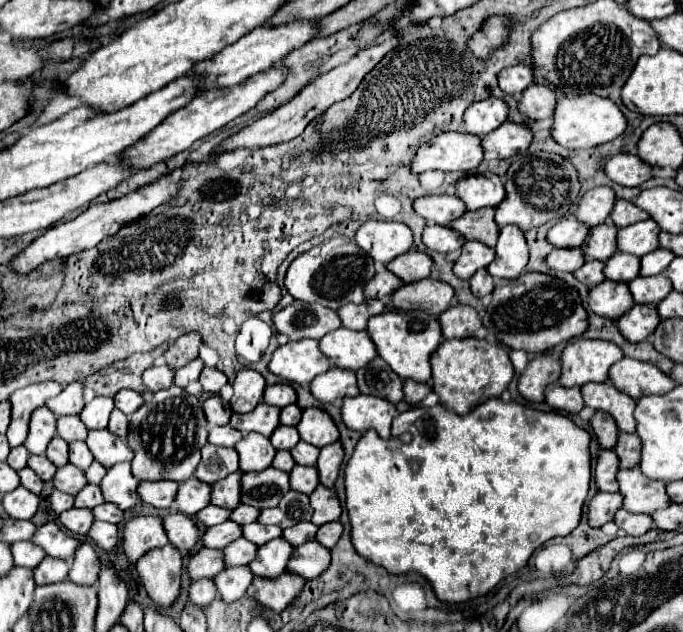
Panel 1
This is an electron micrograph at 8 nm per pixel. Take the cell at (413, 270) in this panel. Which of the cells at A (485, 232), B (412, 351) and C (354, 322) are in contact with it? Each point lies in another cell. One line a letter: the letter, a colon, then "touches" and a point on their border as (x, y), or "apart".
A: apart
B: apart
C: apart

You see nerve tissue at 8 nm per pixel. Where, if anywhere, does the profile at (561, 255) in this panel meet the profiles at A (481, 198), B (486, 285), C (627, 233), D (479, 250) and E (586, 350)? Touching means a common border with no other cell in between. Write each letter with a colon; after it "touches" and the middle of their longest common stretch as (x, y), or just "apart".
A: apart
B: apart
C: apart
D: apart
E: apart

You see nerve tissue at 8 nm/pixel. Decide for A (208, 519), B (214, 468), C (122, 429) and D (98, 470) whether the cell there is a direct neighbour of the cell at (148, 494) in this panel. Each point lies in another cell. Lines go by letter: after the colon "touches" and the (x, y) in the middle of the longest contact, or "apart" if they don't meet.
A: apart
B: apart
C: apart
D: apart

